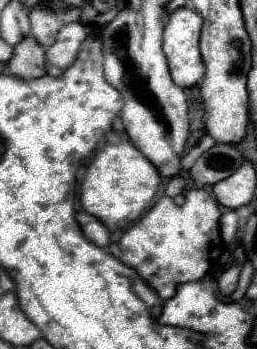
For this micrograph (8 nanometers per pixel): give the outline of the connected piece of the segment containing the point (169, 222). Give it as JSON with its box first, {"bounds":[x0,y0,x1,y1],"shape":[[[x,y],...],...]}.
{"bounds":[119,188,221,300],"shape":[[[193,188],[185,192],[185,204],[177,206],[169,196],[161,196],[149,212],[135,222],[119,240],[121,262],[147,282],[161,300],[167,300],[175,292],[175,280],[193,282],[205,276],[215,258],[221,254],[219,236],[221,210],[209,188]]]}

